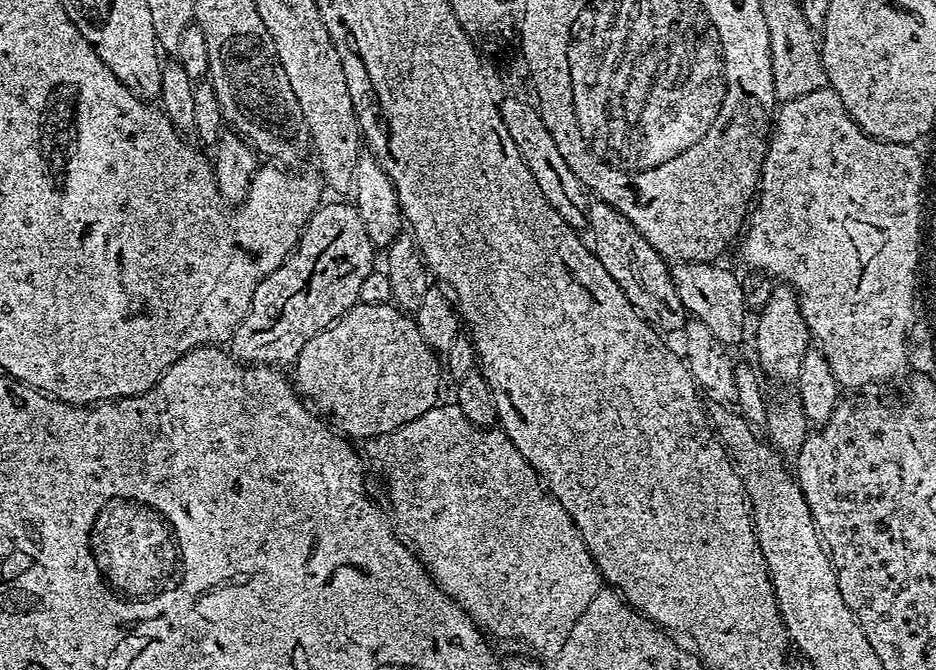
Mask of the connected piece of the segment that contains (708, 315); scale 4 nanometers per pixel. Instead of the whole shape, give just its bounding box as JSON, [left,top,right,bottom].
[671,261,746,346]

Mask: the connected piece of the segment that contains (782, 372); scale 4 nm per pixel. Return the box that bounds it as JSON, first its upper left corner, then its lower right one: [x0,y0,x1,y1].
[754,282,810,384]

